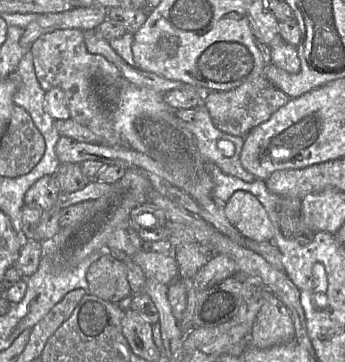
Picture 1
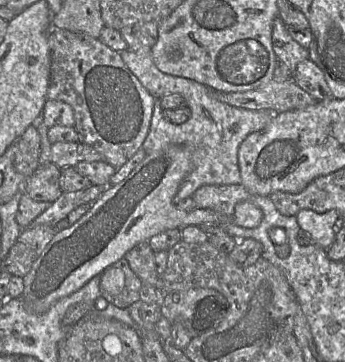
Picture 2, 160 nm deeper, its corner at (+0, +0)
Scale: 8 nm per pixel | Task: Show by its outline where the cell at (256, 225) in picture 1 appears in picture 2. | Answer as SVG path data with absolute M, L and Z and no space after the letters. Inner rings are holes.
M171 145L148 154L123 181L107 186L76 223L67 229L56 232L41 255L33 262L30 271L23 277L22 300L25 309L36 315L45 313L57 301L76 292L93 277L100 275L105 269L124 258L125 254L134 246L148 242L151 237L161 232L182 229L190 225L222 225L228 221L244 228L256 228L260 225L263 212L257 205L249 201L237 203L230 219L210 209L179 210L174 204L174 197L191 169L191 151L184 145Z

